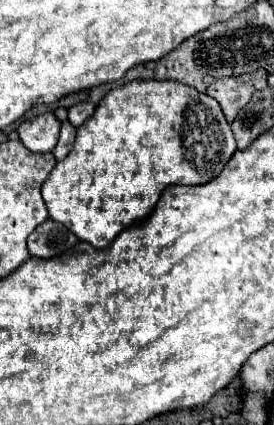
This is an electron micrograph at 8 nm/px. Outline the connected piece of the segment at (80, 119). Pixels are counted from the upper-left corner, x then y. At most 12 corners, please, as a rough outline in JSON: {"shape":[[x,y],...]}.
{"shape":[[79,102],[69,108],[69,122],[79,128],[91,118],[95,106]]}

